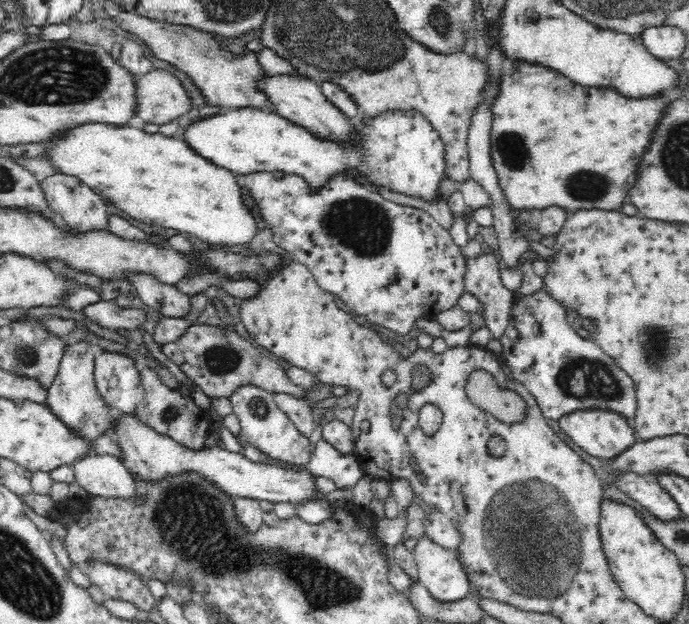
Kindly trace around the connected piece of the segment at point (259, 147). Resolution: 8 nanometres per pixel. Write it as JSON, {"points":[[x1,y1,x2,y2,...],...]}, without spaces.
{"points":[[254,107,227,108,223,113,193,122,183,130,182,137,189,141,190,147,198,151,200,155,238,175,271,173,274,170,280,170,286,175,303,178,312,192,320,192,336,176,345,176,356,183,362,182,364,186,375,192,384,188,394,194,406,194,424,202,436,202,443,199,440,188,442,182,448,177,446,144,426,116,414,109,390,109,370,115,370,118,364,118,360,126,354,128,354,134,348,140,334,140,321,137,310,129,297,125,270,110]]}

